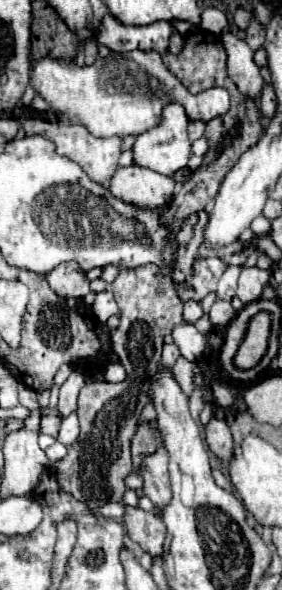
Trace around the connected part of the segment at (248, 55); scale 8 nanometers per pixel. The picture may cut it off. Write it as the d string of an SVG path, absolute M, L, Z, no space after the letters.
M232 33L222 35L222 45L228 53L228 75L238 85L240 93L256 99L264 87L260 67L254 63L254 53L250 47Z

